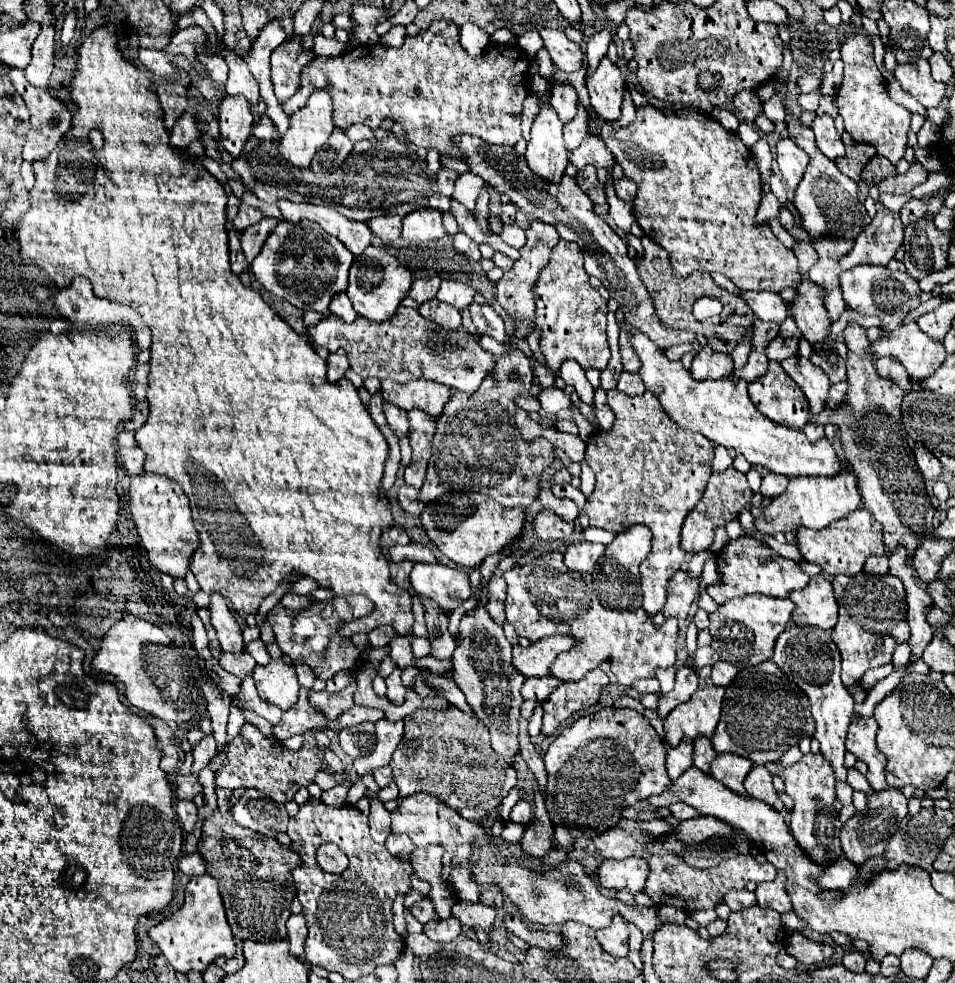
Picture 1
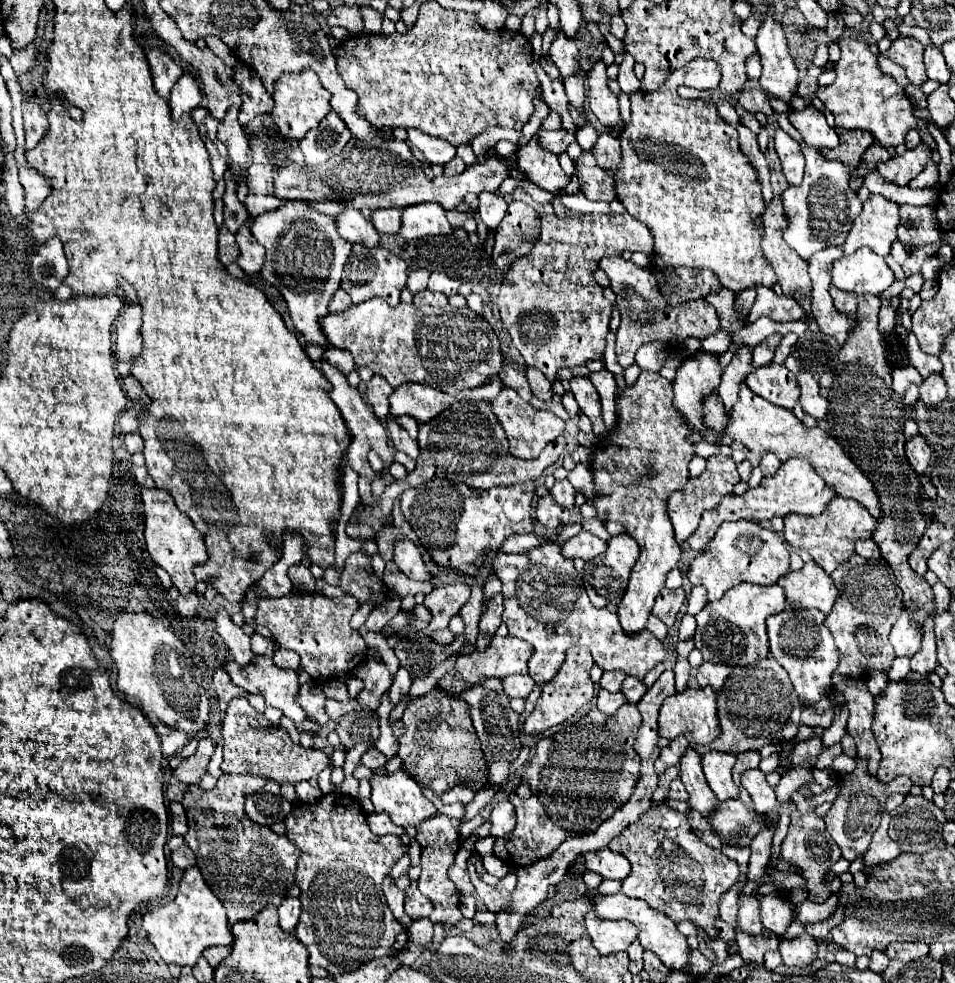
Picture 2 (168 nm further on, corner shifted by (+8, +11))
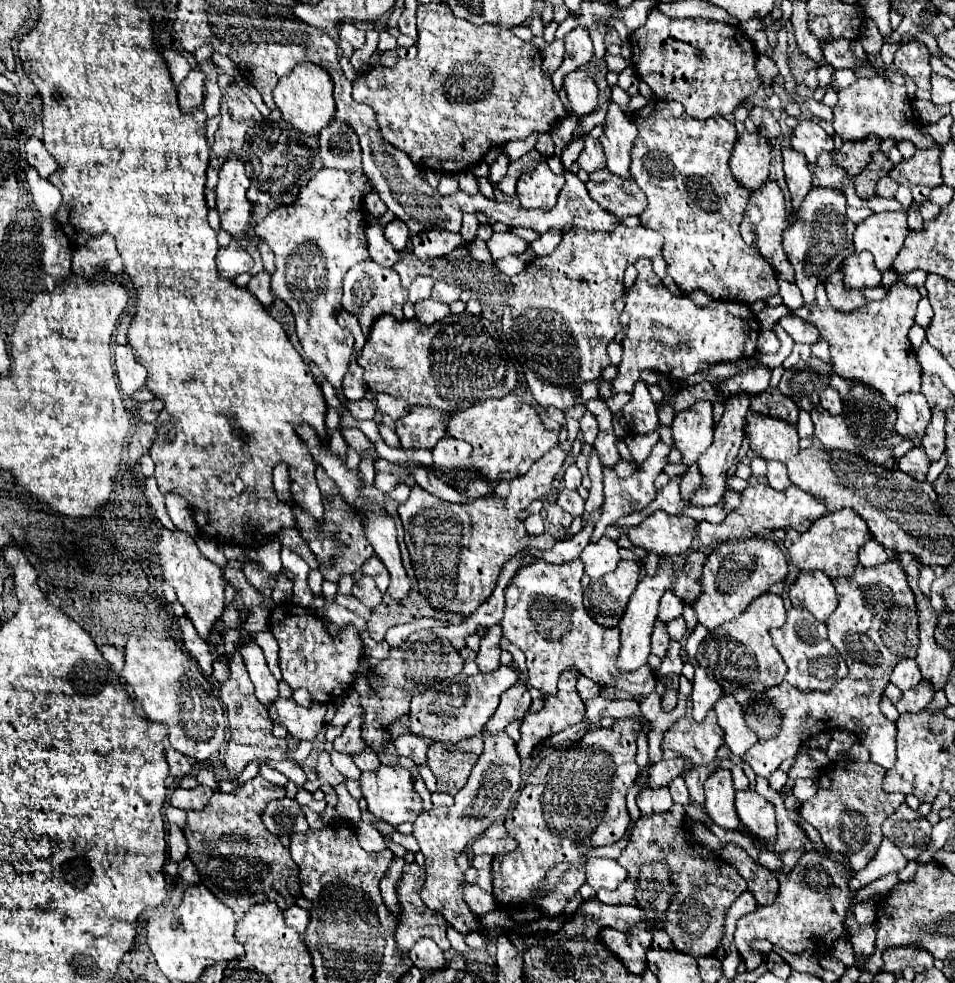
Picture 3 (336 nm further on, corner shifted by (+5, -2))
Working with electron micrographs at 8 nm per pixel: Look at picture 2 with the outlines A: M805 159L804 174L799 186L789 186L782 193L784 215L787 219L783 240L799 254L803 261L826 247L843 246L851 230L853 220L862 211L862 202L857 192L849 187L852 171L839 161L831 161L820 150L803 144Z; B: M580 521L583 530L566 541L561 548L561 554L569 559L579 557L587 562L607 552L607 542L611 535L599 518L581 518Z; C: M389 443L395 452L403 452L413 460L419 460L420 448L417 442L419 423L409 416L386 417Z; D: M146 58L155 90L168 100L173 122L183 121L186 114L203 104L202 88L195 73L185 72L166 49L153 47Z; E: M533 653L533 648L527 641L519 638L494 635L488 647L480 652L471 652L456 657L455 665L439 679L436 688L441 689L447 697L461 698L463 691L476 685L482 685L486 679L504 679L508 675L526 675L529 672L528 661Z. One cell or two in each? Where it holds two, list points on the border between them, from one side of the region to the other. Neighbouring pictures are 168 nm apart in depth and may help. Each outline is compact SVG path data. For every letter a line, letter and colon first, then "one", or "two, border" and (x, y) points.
A: one
B: two, border (583, 530), (592, 532), (606, 542)
C: two, border (396, 418), (395, 421), (416, 440)
D: two, border (184, 71), (171, 87), (168, 99)
E: one

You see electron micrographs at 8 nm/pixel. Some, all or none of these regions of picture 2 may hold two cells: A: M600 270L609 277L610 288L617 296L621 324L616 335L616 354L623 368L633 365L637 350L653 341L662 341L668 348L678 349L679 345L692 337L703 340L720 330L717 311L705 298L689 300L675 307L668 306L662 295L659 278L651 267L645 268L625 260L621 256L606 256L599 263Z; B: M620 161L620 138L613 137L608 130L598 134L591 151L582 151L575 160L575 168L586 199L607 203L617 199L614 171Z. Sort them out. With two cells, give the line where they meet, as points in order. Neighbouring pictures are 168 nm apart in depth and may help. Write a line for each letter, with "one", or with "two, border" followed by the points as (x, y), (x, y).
A: one
B: two, border (591, 150), (596, 162), (601, 167), (613, 172)

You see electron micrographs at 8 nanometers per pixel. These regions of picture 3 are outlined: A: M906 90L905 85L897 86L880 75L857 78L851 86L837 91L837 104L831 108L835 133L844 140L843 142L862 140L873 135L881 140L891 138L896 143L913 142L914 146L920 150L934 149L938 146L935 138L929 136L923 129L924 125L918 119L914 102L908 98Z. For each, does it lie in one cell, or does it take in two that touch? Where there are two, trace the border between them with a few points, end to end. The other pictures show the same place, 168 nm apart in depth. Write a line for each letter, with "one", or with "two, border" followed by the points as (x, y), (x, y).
A: one

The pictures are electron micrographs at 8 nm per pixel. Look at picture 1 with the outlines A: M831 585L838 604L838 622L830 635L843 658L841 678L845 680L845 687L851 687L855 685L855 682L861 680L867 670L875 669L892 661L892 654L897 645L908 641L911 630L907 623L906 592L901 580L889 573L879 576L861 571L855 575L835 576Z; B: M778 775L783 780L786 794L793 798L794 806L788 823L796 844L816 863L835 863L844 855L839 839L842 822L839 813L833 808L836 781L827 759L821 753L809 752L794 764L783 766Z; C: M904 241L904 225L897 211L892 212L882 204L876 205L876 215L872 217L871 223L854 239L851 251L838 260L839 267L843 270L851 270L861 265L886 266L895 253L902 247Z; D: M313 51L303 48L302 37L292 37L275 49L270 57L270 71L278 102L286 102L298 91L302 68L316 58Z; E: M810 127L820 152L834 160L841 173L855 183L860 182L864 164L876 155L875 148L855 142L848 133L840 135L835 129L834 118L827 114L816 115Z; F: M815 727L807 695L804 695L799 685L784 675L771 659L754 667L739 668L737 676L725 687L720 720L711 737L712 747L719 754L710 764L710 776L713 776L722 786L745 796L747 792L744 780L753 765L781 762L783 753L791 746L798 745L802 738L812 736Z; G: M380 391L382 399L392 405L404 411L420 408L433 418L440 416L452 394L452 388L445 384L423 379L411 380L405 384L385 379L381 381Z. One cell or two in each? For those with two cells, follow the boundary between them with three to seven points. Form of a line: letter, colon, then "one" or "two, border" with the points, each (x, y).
A: one
B: one
C: one
D: one
E: two, border (842, 135), (841, 141), (845, 147), (845, 152), (834, 160)
F: two, border (719, 754), (724, 751), (730, 751), (733, 754), (749, 759), (754, 764)
G: one

